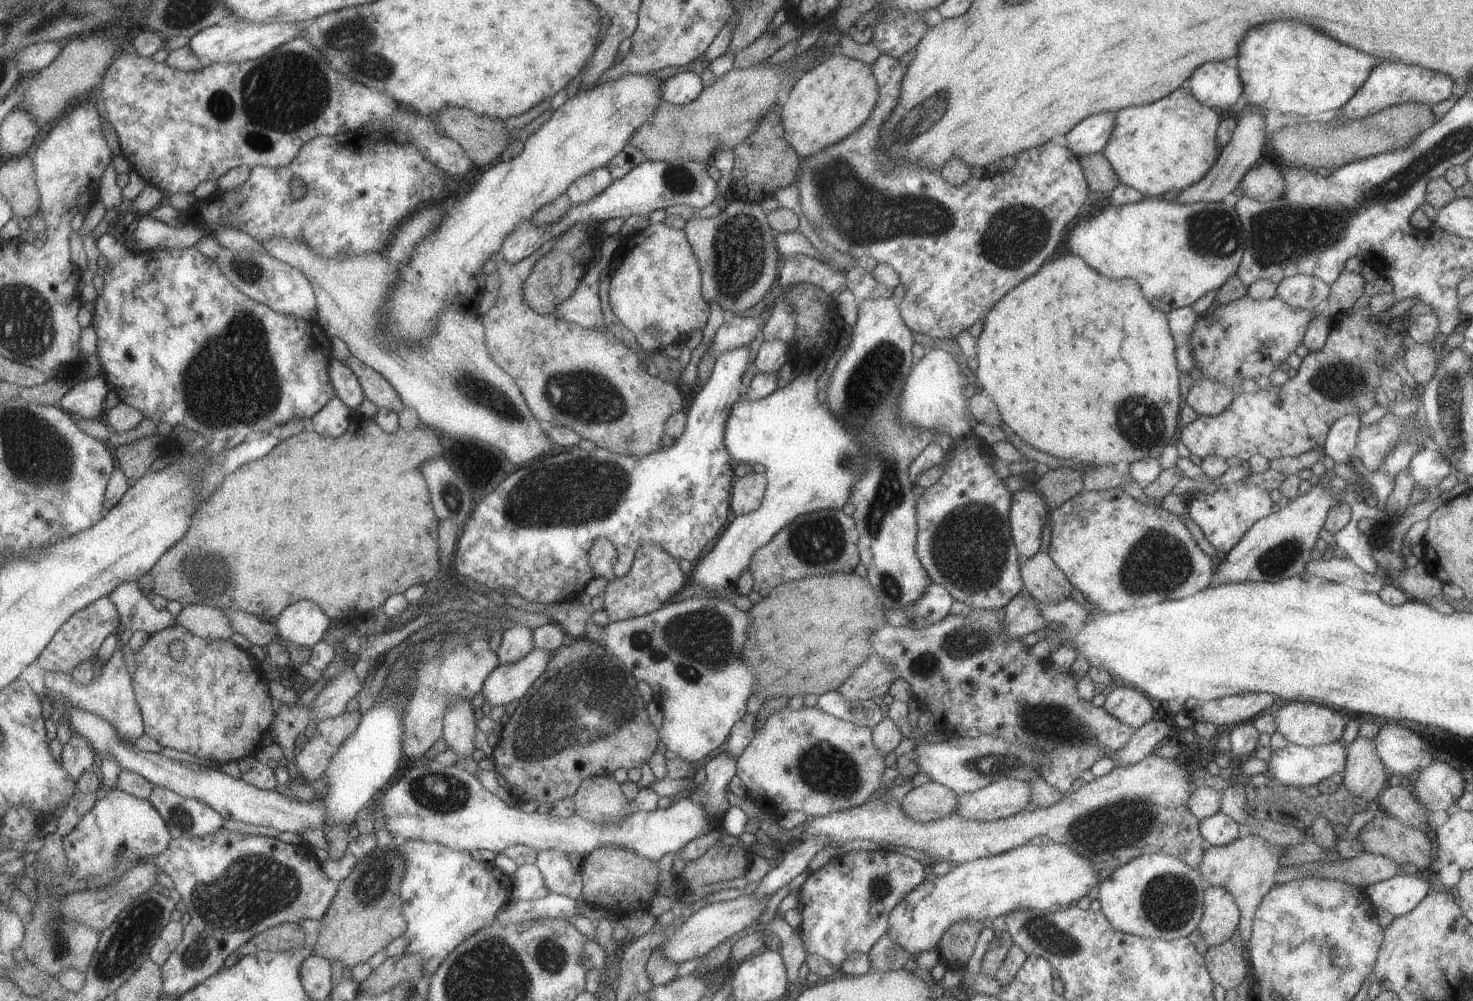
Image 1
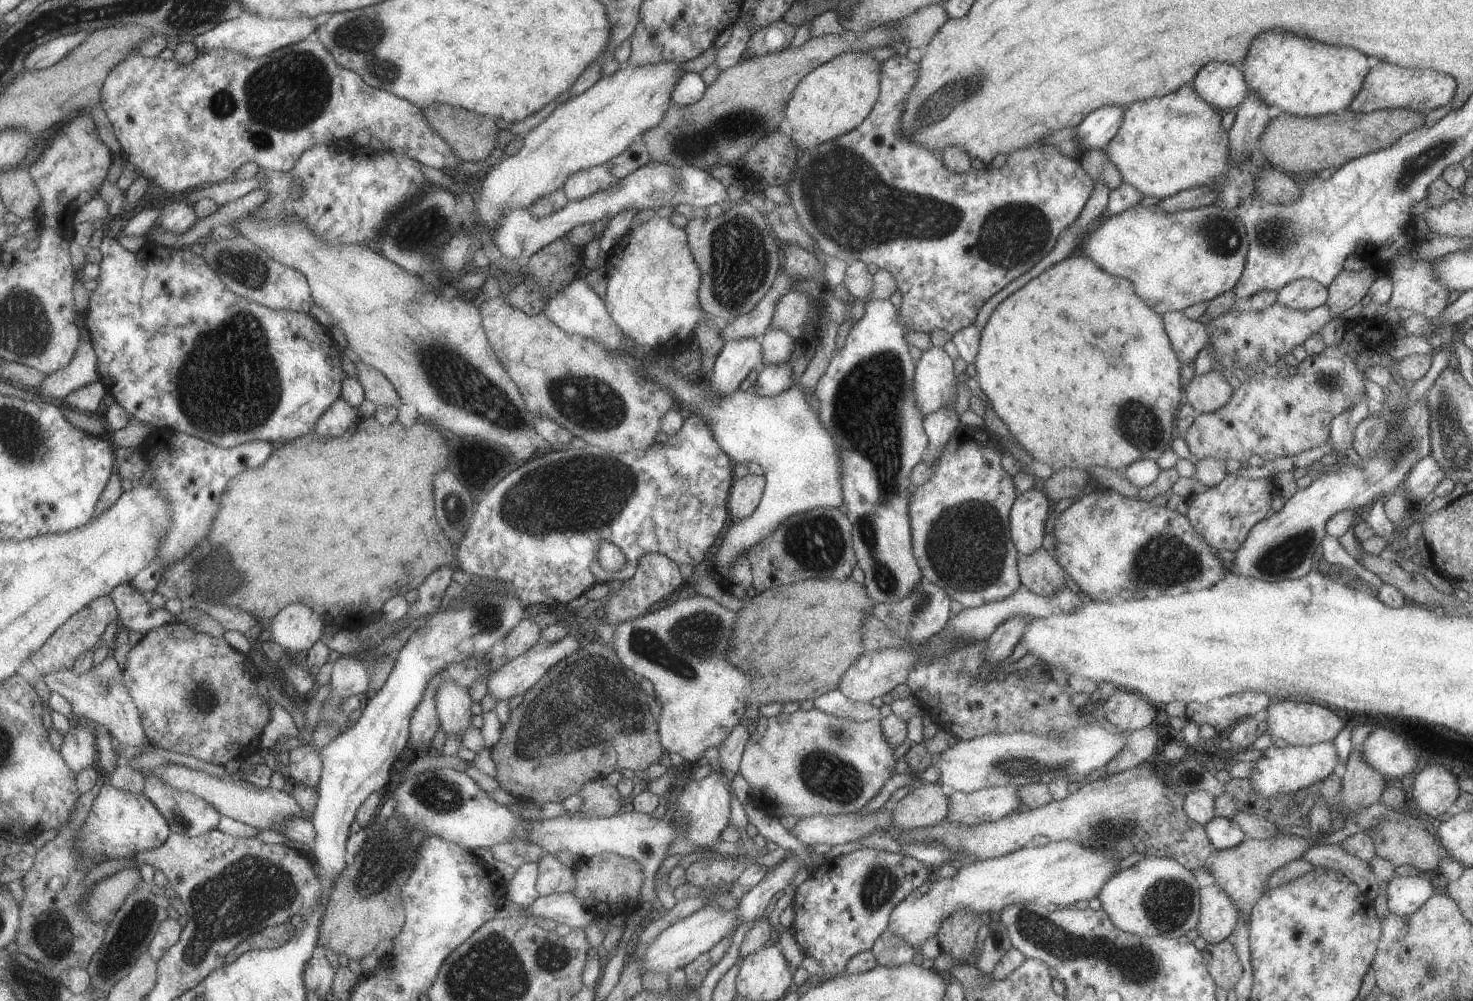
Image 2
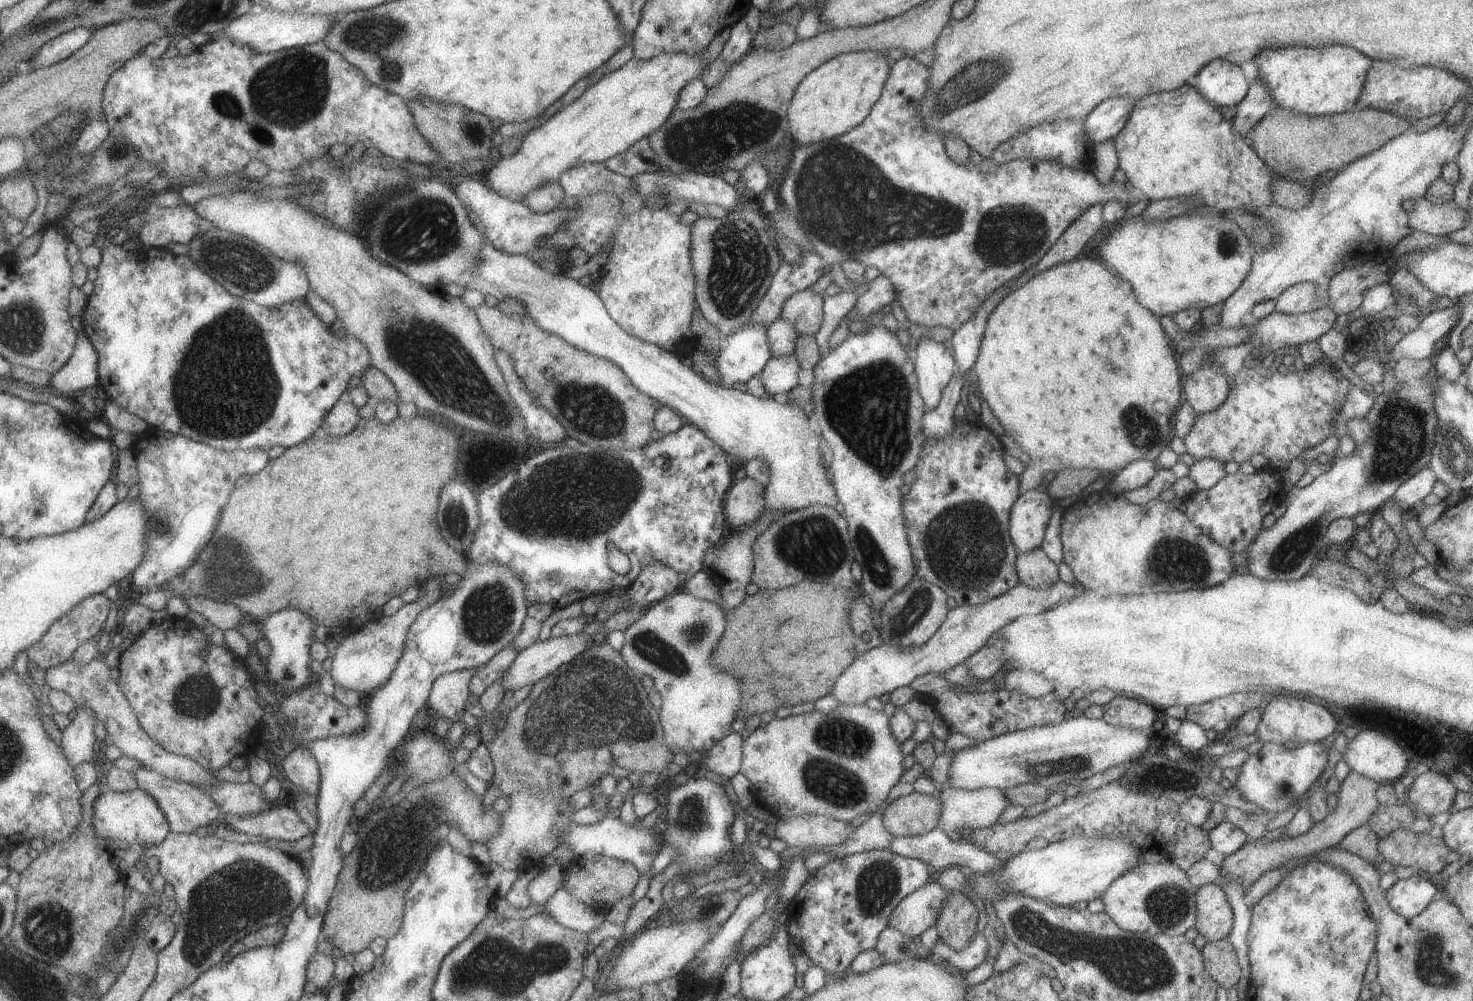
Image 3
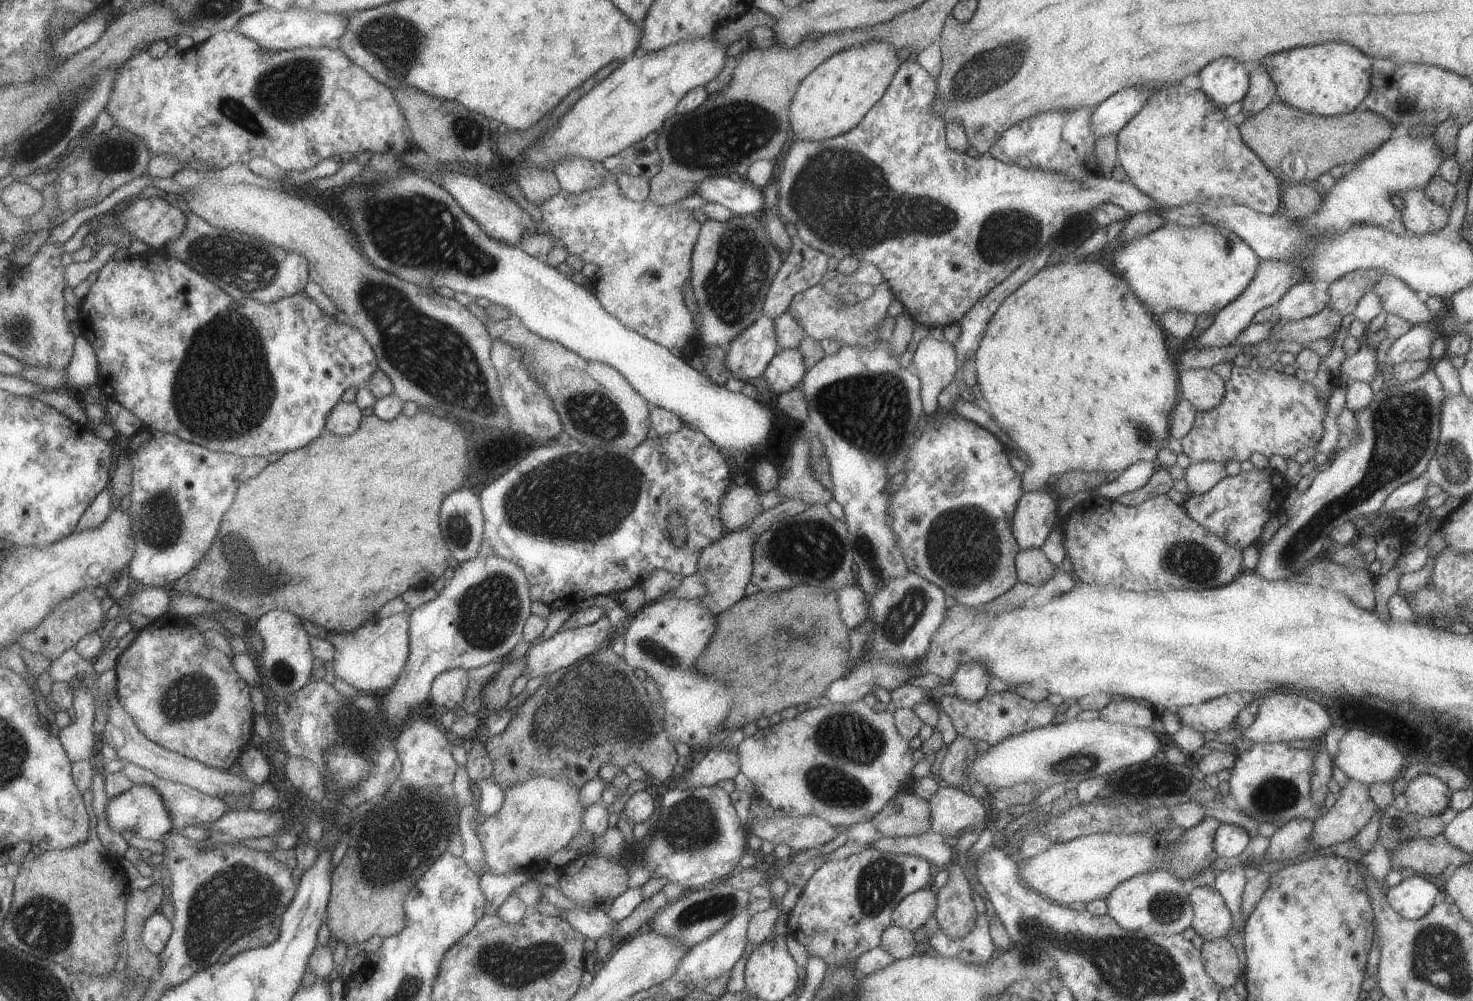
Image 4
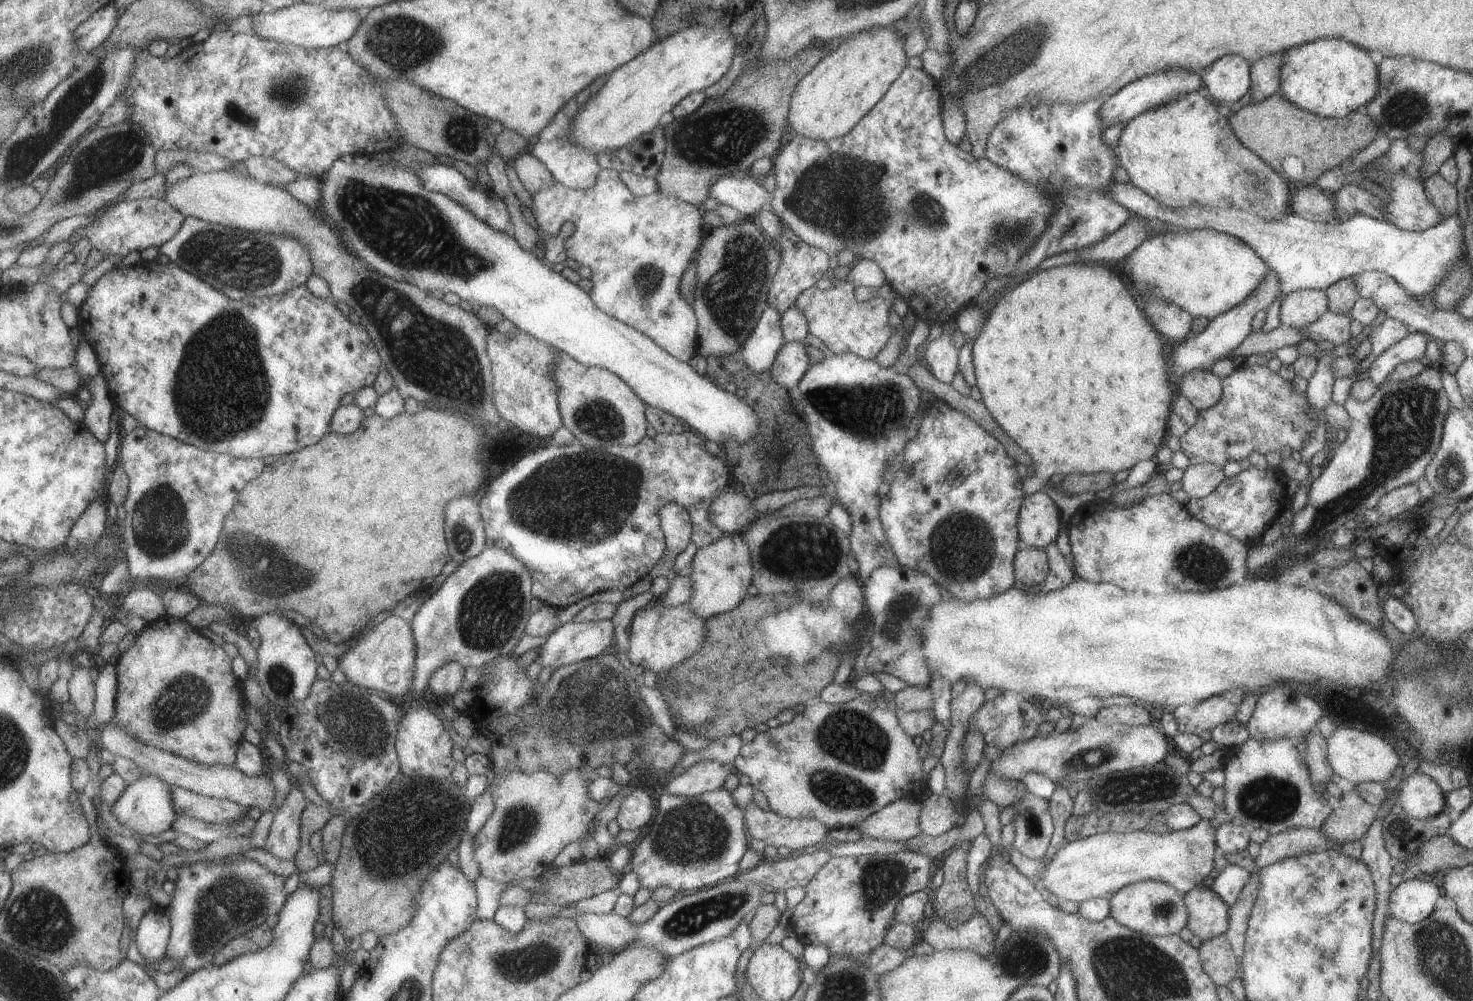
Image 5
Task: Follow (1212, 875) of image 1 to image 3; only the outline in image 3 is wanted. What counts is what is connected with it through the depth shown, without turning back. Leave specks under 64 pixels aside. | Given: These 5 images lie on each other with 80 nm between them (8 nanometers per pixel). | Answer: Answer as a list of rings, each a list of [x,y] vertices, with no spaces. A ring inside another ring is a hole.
[[[1349,771],[1339,786],[1337,804],[1327,814],[1326,818],[1315,822],[1312,828],[1309,828],[1301,836],[1295,836],[1295,838],[1279,837],[1277,840],[1271,840],[1271,842],[1263,839],[1248,840],[1237,852],[1233,852],[1233,854],[1229,854],[1229,856],[1225,856],[1221,860],[1221,866],[1219,866],[1221,874],[1237,878],[1241,888],[1245,891],[1251,886],[1251,882],[1255,882],[1263,872],[1275,869],[1277,866],[1289,862],[1289,860],[1298,860],[1300,857],[1306,858],[1321,850],[1325,850],[1325,848],[1339,845],[1339,842],[1343,840],[1343,836],[1347,836],[1351,830],[1365,825],[1367,820],[1369,820],[1369,816],[1375,812],[1378,806],[1378,802],[1375,800],[1375,790],[1379,786],[1380,784],[1373,782],[1373,780],[1367,780],[1367,778],[1359,776],[1359,774]]]

